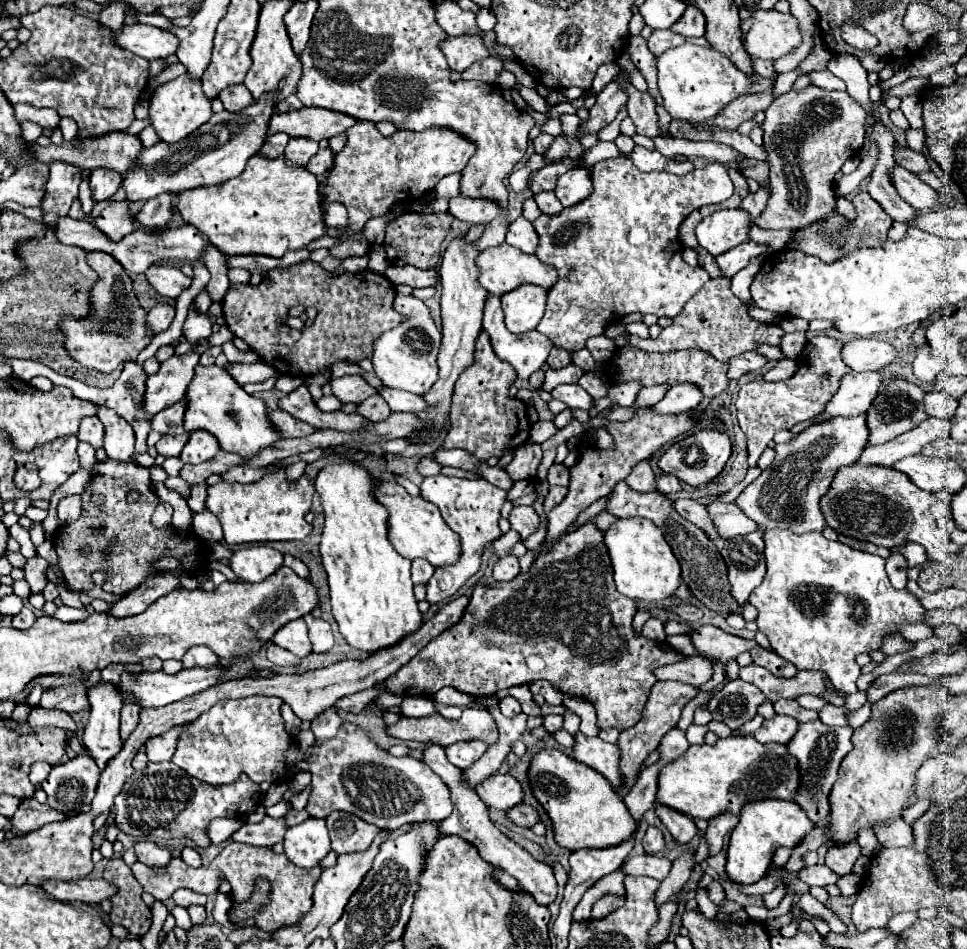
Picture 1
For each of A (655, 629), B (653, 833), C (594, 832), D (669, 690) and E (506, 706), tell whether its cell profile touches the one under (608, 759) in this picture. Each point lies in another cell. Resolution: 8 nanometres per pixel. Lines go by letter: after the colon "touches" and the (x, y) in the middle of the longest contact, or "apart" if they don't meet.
A: apart
B: apart
C: touches (595, 771)
D: touches (619, 767)
E: apart

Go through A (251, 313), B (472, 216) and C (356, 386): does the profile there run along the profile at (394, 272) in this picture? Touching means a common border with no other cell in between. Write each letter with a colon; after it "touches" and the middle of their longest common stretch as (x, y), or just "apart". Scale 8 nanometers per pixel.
A: touches (389, 279)
B: apart
C: apart

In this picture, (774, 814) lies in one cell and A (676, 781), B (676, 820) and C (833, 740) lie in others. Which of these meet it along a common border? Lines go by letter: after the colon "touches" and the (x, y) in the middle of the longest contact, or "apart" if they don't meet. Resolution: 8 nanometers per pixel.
A: touches (764, 800)
B: apart
C: touches (804, 812)

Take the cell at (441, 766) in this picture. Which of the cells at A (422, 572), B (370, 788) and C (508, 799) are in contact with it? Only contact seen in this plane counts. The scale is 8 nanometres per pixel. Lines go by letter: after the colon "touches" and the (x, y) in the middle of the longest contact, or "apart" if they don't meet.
A: apart
B: touches (445, 785)
C: touches (480, 799)

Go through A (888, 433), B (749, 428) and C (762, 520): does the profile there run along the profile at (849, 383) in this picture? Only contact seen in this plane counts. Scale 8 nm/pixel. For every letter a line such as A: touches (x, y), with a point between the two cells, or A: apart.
A: touches (878, 391)
B: touches (832, 395)
C: touches (840, 416)

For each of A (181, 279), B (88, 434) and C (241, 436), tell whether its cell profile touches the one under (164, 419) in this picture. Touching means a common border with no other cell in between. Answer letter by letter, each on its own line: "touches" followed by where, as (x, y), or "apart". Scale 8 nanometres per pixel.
A: apart
B: apart
C: touches (184, 413)

